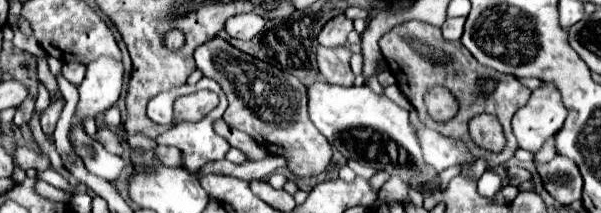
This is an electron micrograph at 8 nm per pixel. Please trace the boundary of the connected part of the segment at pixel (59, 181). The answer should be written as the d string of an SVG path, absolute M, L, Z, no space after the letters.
M47 169L45 171L38 171L37 177L53 185L56 188L68 192L71 196L73 196L75 193L75 190L71 186L71 184L63 176L61 176L59 173L55 172L52 169Z

